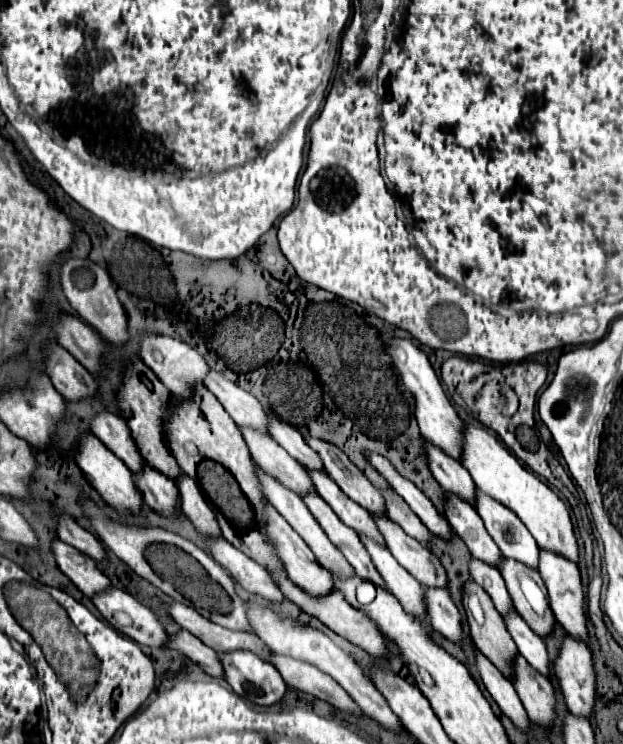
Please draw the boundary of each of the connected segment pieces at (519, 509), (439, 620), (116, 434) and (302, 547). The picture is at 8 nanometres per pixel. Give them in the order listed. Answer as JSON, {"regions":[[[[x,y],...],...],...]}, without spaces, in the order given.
{"regions":[[[[466,424],[462,462],[482,492],[486,492],[496,502],[504,504],[506,508],[516,512],[516,516],[520,516],[520,520],[530,530],[530,534],[534,536],[536,544],[542,550],[548,550],[572,562],[578,562],[580,558],[578,540],[574,536],[574,526],[566,504],[536,474],[520,466],[516,456],[510,454],[496,436],[492,436],[488,430],[484,430],[478,424]]],[[[426,588],[426,604],[432,620],[432,628],[454,644],[466,644],[462,632],[462,612],[452,602],[450,594],[440,588]]],[[[98,414],[92,420],[92,434],[104,442],[106,448],[110,448],[132,472],[140,472],[140,464],[144,464],[144,458],[140,456],[140,450],[136,448],[136,442],[132,440],[132,432],[128,424],[110,414]]],[[[266,504],[266,532],[268,536],[272,538],[272,542],[276,544],[276,550],[278,550],[278,556],[282,558],[282,562],[286,564],[286,572],[288,572],[288,578],[300,586],[300,590],[308,592],[312,598],[320,598],[320,596],[326,596],[328,592],[334,592],[336,586],[334,586],[334,580],[332,580],[332,574],[330,572],[324,572],[324,568],[318,564],[318,560],[314,558],[312,550],[308,548],[308,544],[304,544],[304,540],[300,540],[300,536],[292,530],[292,526],[288,526],[288,522],[276,512],[276,508],[272,508],[270,504]]]]}

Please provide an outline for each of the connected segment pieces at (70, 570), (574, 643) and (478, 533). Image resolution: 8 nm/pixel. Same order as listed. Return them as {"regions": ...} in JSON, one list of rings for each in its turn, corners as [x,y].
{"regions":[[[[54,540],[54,554],[60,570],[76,584],[76,588],[92,598],[94,594],[100,594],[112,586],[108,576],[104,576],[96,562],[92,562],[90,556],[78,552],[76,548],[64,544],[62,540]]],[[[568,636],[554,662],[554,674],[574,716],[590,720],[596,704],[596,672],[592,652],[586,644]]],[[[446,494],[444,502],[446,502],[444,514],[446,514],[450,526],[454,528],[454,532],[468,546],[470,554],[474,558],[498,568],[500,560],[504,556],[502,556],[500,548],[496,546],[496,542],[492,540],[492,536],[486,532],[478,512],[468,502],[464,502],[462,498],[458,498],[454,494]]]]}

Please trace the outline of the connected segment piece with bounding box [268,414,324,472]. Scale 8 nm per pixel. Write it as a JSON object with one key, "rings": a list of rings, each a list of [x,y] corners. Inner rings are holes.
{"rings":[[[268,414],[268,416],[270,416],[270,420],[272,420],[270,434],[274,436],[274,440],[276,440],[282,448],[286,448],[300,464],[304,464],[304,466],[308,466],[308,468],[320,468],[320,470],[324,472],[324,464],[322,464],[318,452],[314,452],[314,450],[304,442],[300,430],[294,428],[294,426],[290,426],[290,424],[280,422],[274,414]]]}

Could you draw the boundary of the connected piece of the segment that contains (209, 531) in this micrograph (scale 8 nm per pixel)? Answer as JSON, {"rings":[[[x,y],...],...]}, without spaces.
{"rings":[[[182,476],[176,482],[178,490],[180,490],[180,506],[182,512],[192,520],[196,532],[200,536],[222,536],[216,514],[212,512],[212,508],[206,504],[200,488],[196,486],[196,482],[190,476]]]}

